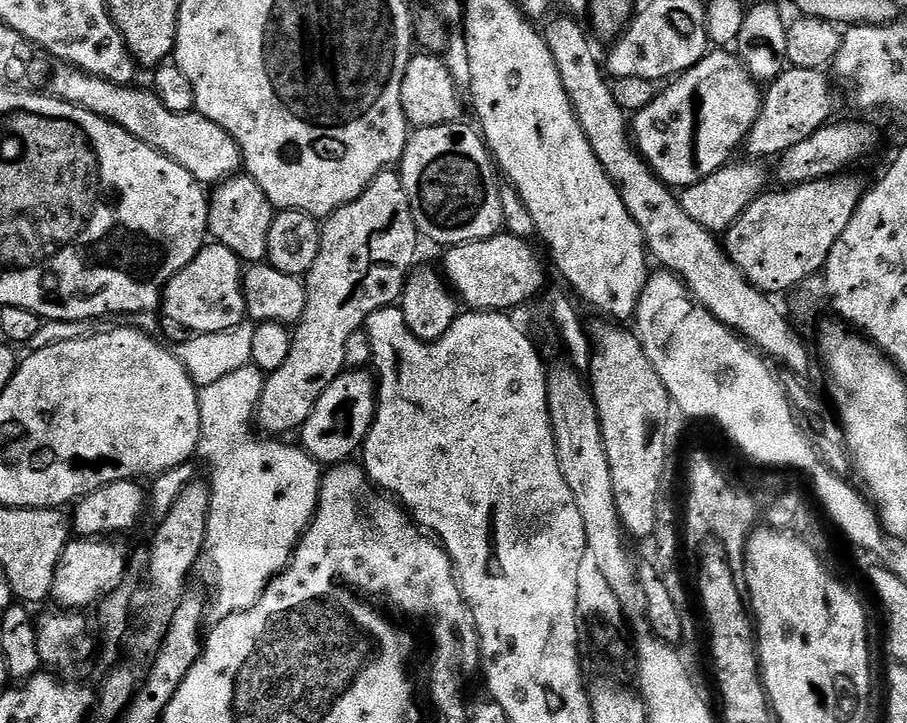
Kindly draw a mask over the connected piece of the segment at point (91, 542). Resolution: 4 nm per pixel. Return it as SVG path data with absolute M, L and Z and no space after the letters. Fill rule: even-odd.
M72 538L62 550L54 570L51 603L60 610L88 610L88 607L99 605L100 601L111 592L117 591L128 572L128 550L118 538Z

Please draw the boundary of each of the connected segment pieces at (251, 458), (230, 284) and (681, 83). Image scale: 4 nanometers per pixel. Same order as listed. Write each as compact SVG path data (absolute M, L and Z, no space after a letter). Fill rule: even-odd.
M249 366L246 368L242 368L240 370L234 370L232 374L226 374L226 378L218 378L218 382L210 382L209 384L203 385L199 389L200 394L200 447L198 449L199 459L204 459L206 463L212 467L212 480L210 479L210 487L212 489L212 497L210 498L210 514L208 515L208 529L206 530L206 542L204 543L204 550L206 553L206 564L208 560L208 564L212 567L212 597L209 595L206 600L206 616L209 621L215 622L217 620L221 620L222 618L226 618L230 614L234 614L235 612L245 612L246 610L250 610L254 607L254 605L258 602L258 598L268 589L268 583L274 579L280 572L284 571L285 568L288 567L289 562L292 560L292 554L296 550L296 543L301 540L304 536L304 531L308 529L308 524L312 520L312 515L316 512L316 503L318 502L318 494L320 493L320 482L322 479L322 468L319 463L316 462L315 458L309 456L302 447L297 446L295 444L283 444L285 442L280 438L262 438L264 440L259 440L258 437L252 433L254 431L254 413L256 411L256 405L259 402L260 392L263 390L265 377L262 375L259 368L255 366Z
M212 242L201 248L199 254L165 286L159 311L176 328L185 328L188 334L218 334L245 323L247 304L244 301L242 281L245 269L239 256L226 246Z
M728 50L709 51L708 55L702 57L693 68L688 72L681 72L679 76L675 77L675 79L667 85L667 87L668 86L669 88L666 89L665 92L663 89L663 91L654 98L654 102L650 102L650 106L646 106L642 111L635 113L635 115L631 117L630 131L632 133L632 139L636 145L637 152L639 152L640 157L650 165L658 179L660 179L662 183L667 184L668 187L673 190L683 190L690 186L694 186L694 182L702 182L702 178L710 178L710 174L714 174L717 170L723 168L725 164L729 163L729 161L733 159L732 151L734 151L739 144L741 147L741 145L747 141L748 132L752 129L754 122L758 118L764 97L762 95L761 85L744 68L744 63L740 60L740 57Z

